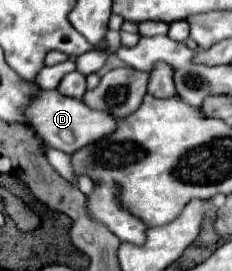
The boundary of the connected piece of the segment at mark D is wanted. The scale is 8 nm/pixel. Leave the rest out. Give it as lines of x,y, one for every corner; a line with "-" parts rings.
41,91
41,95
33,99
31,105
25,109
25,115
29,117
29,123
33,125
37,135
47,145
51,145
53,149
65,151
69,155
83,149
85,145
97,143
99,139
111,135
117,129
117,121
111,113
91,109
81,99
65,97
59,91

